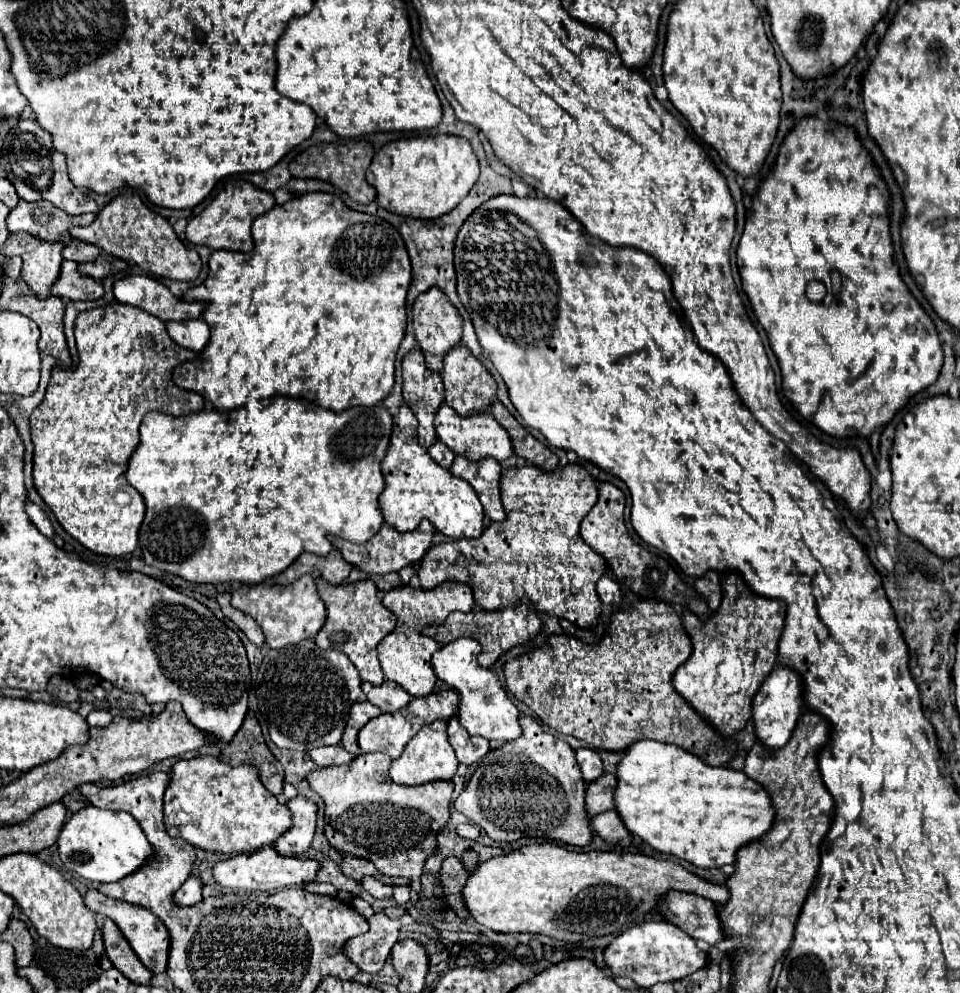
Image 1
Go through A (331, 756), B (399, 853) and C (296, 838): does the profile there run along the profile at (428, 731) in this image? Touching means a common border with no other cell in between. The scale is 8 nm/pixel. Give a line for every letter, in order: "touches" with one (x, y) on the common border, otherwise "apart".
A: apart
B: touches (411, 785)
C: apart

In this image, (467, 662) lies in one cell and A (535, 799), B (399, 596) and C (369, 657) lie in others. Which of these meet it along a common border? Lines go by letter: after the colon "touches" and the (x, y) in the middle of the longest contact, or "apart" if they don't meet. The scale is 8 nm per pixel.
A: touches (520, 728)
B: touches (432, 665)
C: apart

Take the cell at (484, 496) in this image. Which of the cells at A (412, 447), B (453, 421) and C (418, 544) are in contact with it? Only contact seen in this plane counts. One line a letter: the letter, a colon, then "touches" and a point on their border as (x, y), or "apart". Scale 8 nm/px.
A: touches (472, 488)
B: touches (479, 458)
C: apart

